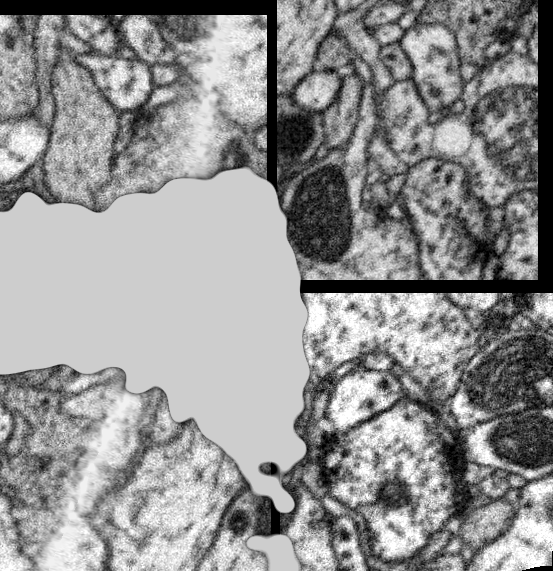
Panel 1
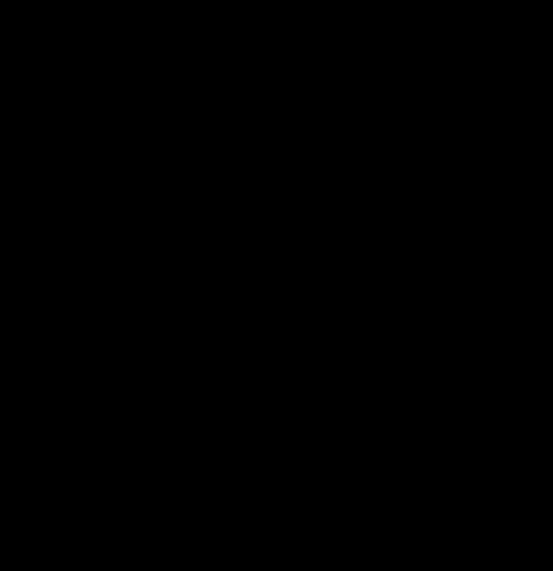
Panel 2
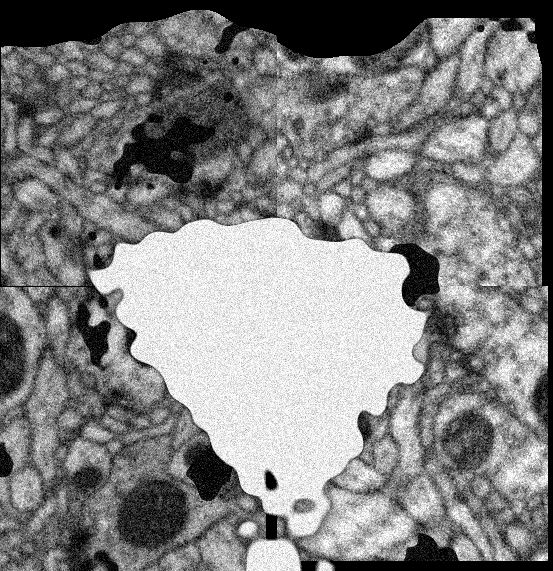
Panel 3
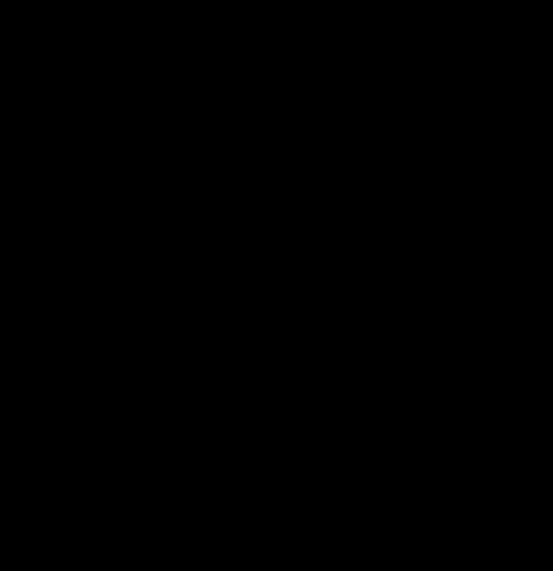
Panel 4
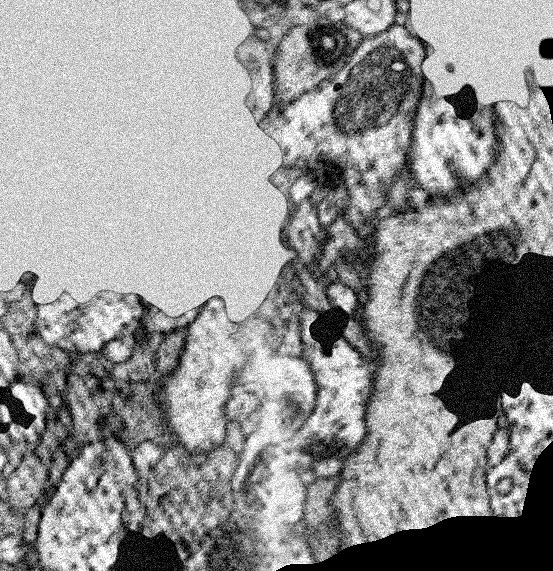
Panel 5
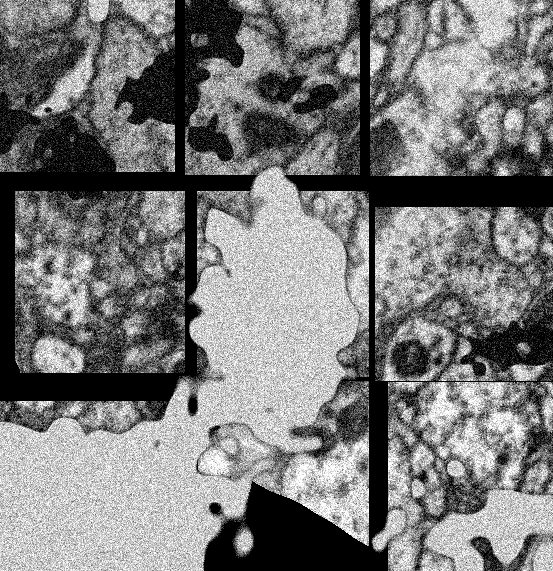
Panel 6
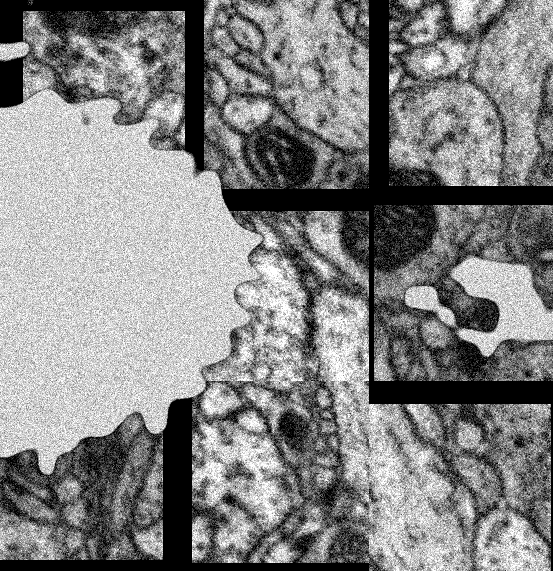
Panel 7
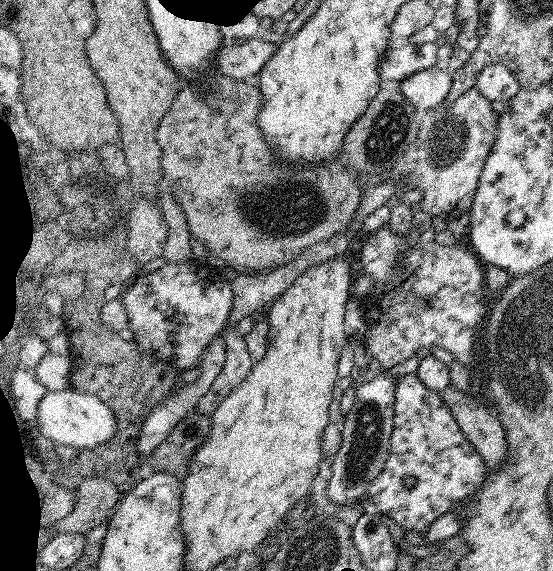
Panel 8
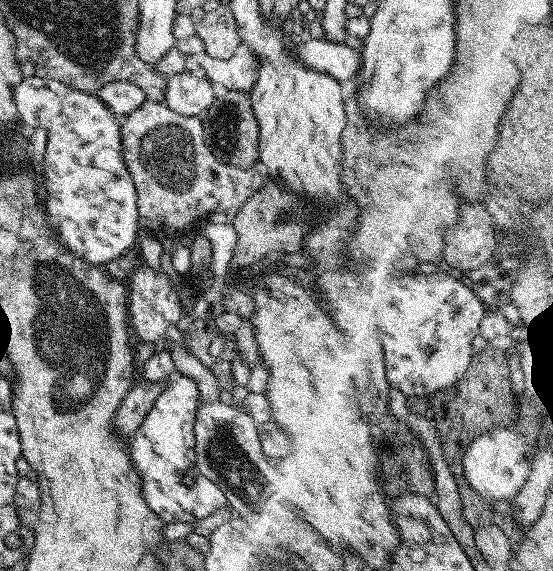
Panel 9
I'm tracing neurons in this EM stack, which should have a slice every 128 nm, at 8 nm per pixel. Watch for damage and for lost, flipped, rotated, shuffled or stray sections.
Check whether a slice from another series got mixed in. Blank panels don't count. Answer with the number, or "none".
3

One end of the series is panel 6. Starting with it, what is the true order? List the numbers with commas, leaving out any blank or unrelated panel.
6, 1, 7, 8, 9, 5

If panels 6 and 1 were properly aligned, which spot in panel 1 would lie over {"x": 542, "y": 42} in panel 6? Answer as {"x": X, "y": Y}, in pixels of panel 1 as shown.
{"x": 479, "y": 111}

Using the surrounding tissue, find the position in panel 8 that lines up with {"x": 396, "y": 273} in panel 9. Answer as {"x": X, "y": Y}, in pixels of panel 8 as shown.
{"x": 203, "y": 259}

